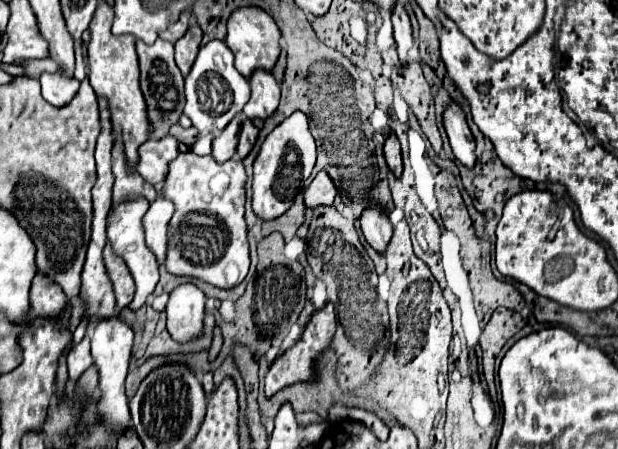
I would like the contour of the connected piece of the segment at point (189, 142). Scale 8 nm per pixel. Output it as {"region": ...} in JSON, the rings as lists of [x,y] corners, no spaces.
{"region":[[[179,123],[173,125],[171,131],[173,131],[173,135],[177,137],[177,141],[185,143],[187,147],[193,147],[193,143],[197,141],[197,135],[199,135],[199,131],[195,131],[195,129],[183,129]]]}

